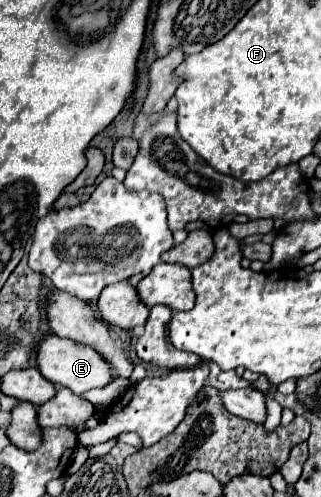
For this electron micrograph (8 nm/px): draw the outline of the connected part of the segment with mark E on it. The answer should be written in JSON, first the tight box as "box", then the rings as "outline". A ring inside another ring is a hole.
{"box":[38,335,118,395],"outline":[[[48,335],[42,339],[42,343],[38,347],[38,367],[40,367],[40,373],[48,381],[52,381],[54,385],[68,387],[76,395],[82,395],[88,389],[106,387],[108,383],[118,379],[118,373],[112,369],[112,365],[100,353],[96,353],[92,347],[74,343],[70,339],[60,339],[58,335]]]}

